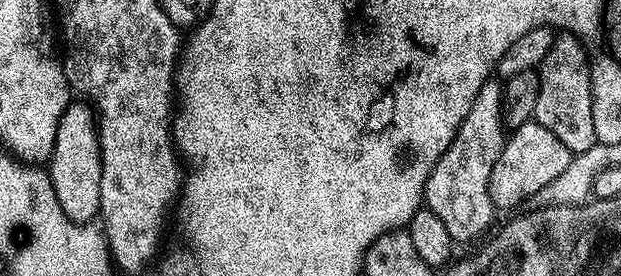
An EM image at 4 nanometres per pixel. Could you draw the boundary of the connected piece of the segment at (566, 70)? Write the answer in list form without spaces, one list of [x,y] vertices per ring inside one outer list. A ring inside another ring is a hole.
[[[569,33],[555,34],[552,47],[548,50],[547,56],[543,58],[542,64],[537,68],[540,77],[540,97],[536,97],[536,109],[534,110],[533,122],[544,125],[548,133],[556,133],[560,141],[574,155],[584,153],[592,149],[592,145],[598,142],[596,129],[592,125],[592,89],[590,88],[590,64],[588,54],[583,44],[574,35]]]

